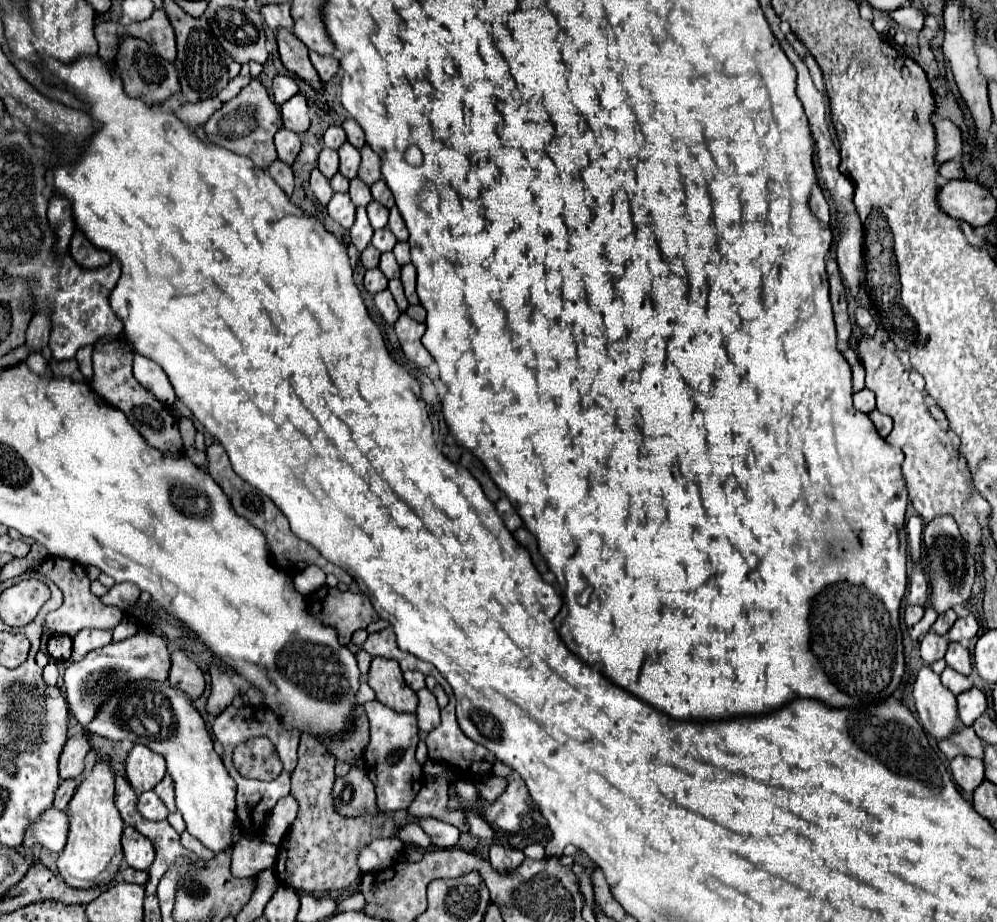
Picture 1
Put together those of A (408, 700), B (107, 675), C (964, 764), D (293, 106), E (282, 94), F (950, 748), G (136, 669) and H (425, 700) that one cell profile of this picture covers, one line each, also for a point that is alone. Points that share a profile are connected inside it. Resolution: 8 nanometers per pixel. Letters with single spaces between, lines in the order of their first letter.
A
B G
C
D
E
F
H

